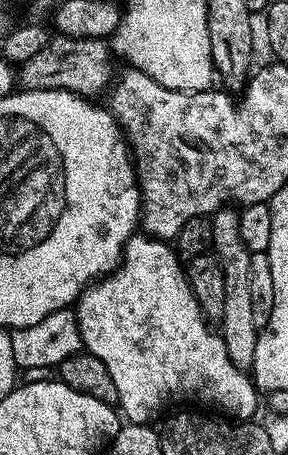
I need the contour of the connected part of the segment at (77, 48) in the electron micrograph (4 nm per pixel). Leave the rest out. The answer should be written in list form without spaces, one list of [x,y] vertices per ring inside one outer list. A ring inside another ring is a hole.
[[[56,35],[48,40],[46,45],[36,55],[26,59],[19,66],[18,81],[24,89],[65,89],[71,93],[79,93],[81,97],[92,99],[95,98],[95,93],[102,92],[101,94],[103,94],[113,84],[112,61],[114,62],[114,54],[107,40]]]

